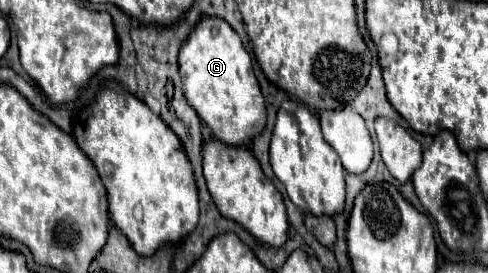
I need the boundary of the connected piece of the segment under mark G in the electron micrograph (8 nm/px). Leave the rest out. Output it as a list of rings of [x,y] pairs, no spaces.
[[[204,18],[196,24],[192,34],[184,40],[178,52],[178,68],[182,76],[182,92],[186,102],[196,110],[198,118],[212,130],[214,138],[226,146],[246,146],[266,126],[266,106],[256,76],[252,72],[252,58],[244,50],[240,36],[220,18]]]

